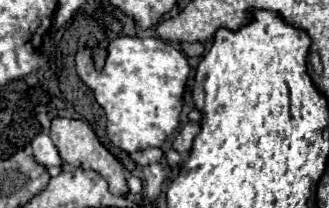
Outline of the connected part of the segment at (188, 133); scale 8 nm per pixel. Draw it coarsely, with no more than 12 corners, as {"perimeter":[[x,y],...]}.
{"perimeter":[[186,123],[176,135],[172,147],[188,153],[200,125]]}

